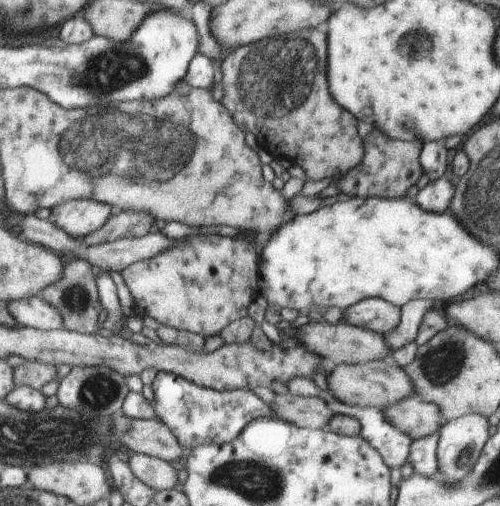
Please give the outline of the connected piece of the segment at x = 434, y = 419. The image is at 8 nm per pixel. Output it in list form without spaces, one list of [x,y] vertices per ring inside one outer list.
[[[415,394],[383,408],[383,411],[387,421],[412,440],[437,433],[444,424],[439,407]]]

